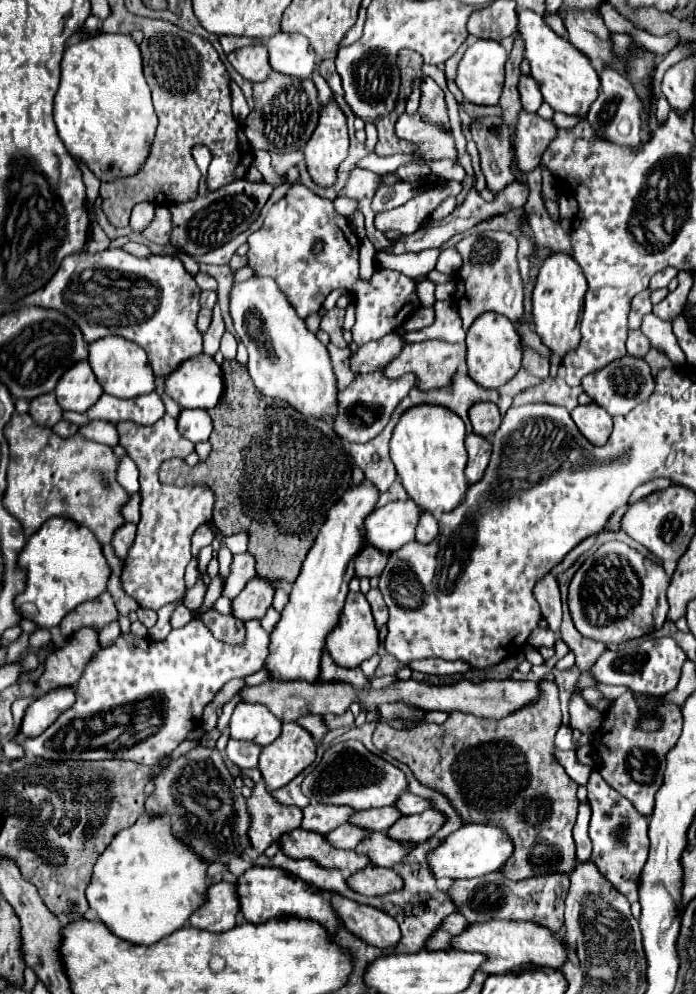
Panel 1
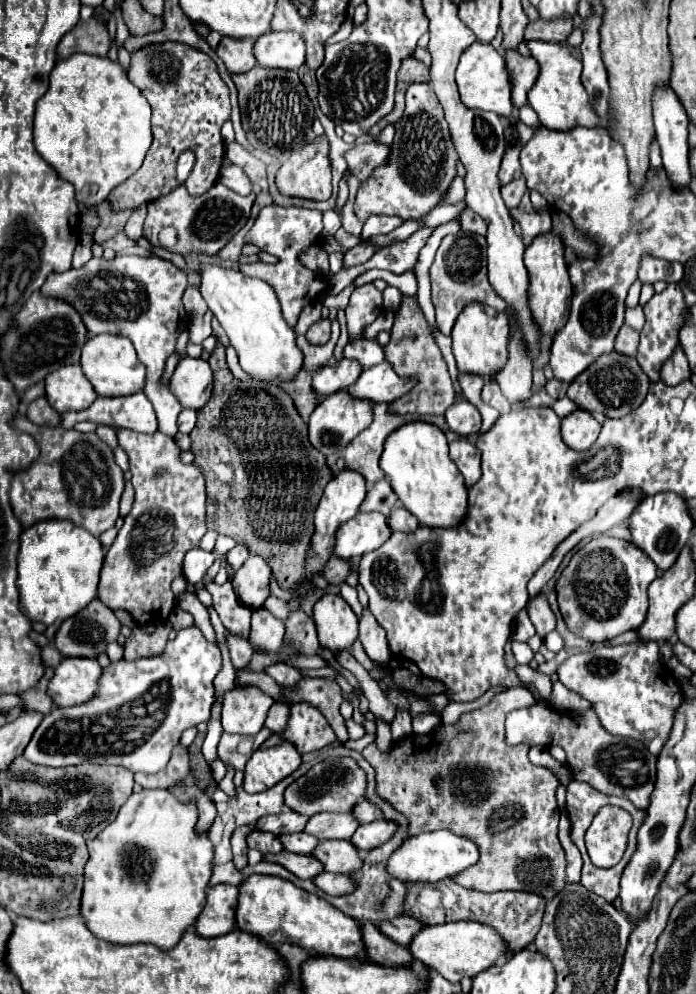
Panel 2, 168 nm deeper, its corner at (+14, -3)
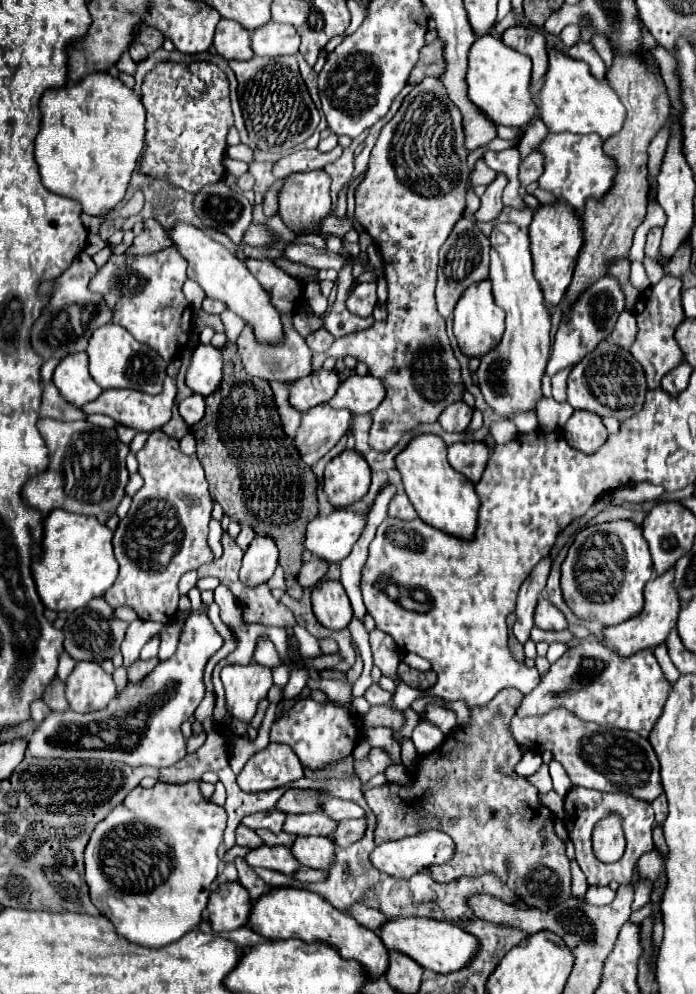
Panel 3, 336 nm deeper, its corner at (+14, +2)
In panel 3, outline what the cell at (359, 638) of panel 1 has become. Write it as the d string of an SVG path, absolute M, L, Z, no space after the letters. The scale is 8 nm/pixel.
M321 582L311 592L313 612L319 624L329 630L343 630L353 618L353 608L341 582Z

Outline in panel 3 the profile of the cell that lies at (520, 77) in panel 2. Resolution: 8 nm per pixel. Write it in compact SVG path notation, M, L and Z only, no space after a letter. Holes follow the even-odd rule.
M513 26L503 32L501 36L503 44L527 54L533 60L533 72L531 72L531 88L539 86L543 82L543 76L547 72L547 50L545 50L545 38L543 34L535 32L533 28ZM545 50L545 52L543 52Z

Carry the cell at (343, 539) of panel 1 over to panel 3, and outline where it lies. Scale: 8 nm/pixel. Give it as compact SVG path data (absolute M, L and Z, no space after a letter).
M355 450L341 452L325 468L323 490L333 508L347 508L349 504L361 500L367 494L369 484L369 464Z

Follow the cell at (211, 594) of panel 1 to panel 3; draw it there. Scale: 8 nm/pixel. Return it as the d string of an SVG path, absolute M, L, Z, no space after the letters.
M151 658L151 660L137 660L137 662L133 662L129 668L127 668L127 676L133 680L133 682L137 682L139 678L143 678L145 674L149 674L155 666L157 666L157 658Z

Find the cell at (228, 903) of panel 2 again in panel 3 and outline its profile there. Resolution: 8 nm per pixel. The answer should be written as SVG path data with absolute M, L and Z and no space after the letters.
M225 882L209 896L207 920L215 932L231 932L247 922L251 900L239 882Z

